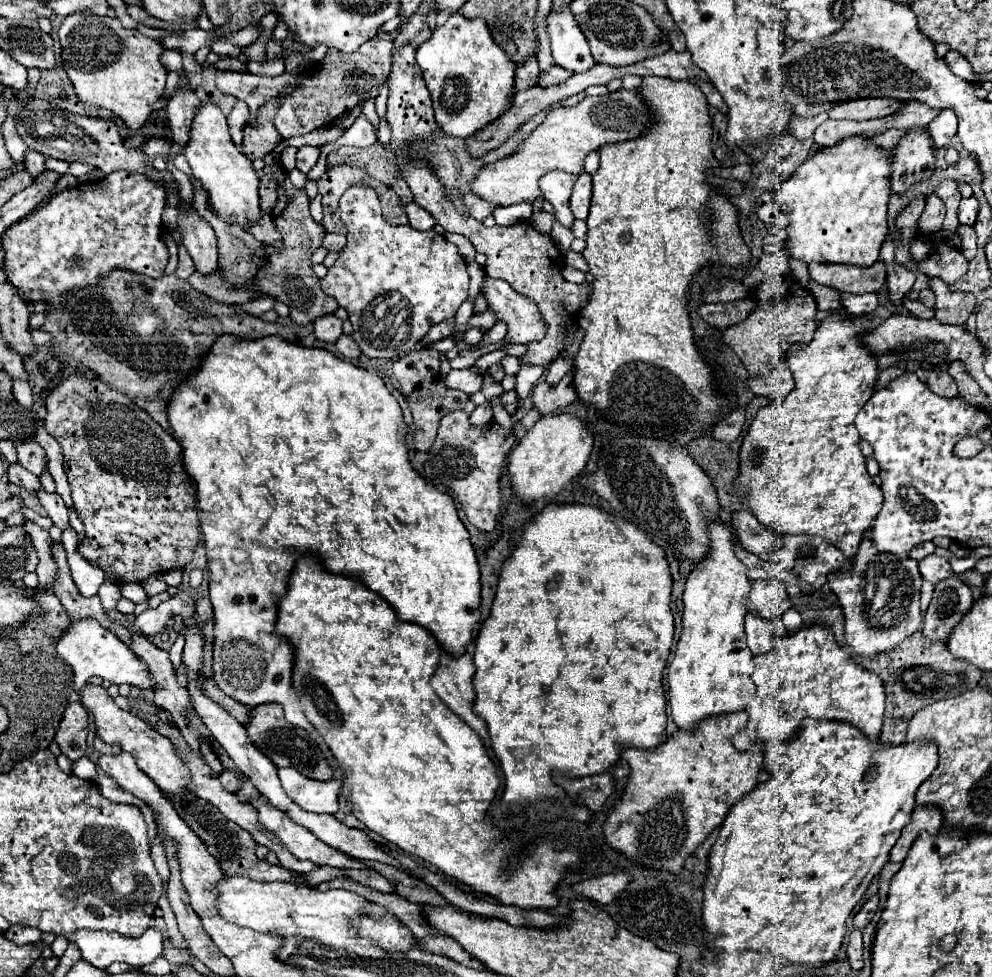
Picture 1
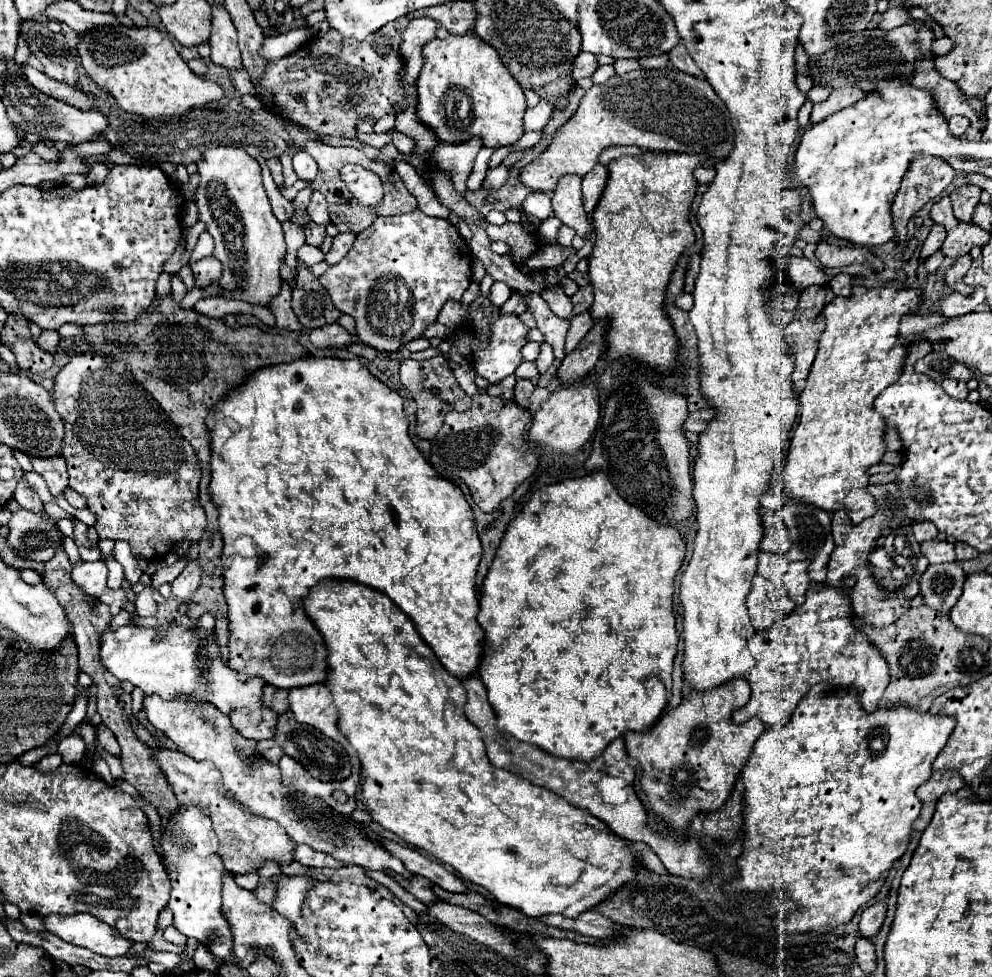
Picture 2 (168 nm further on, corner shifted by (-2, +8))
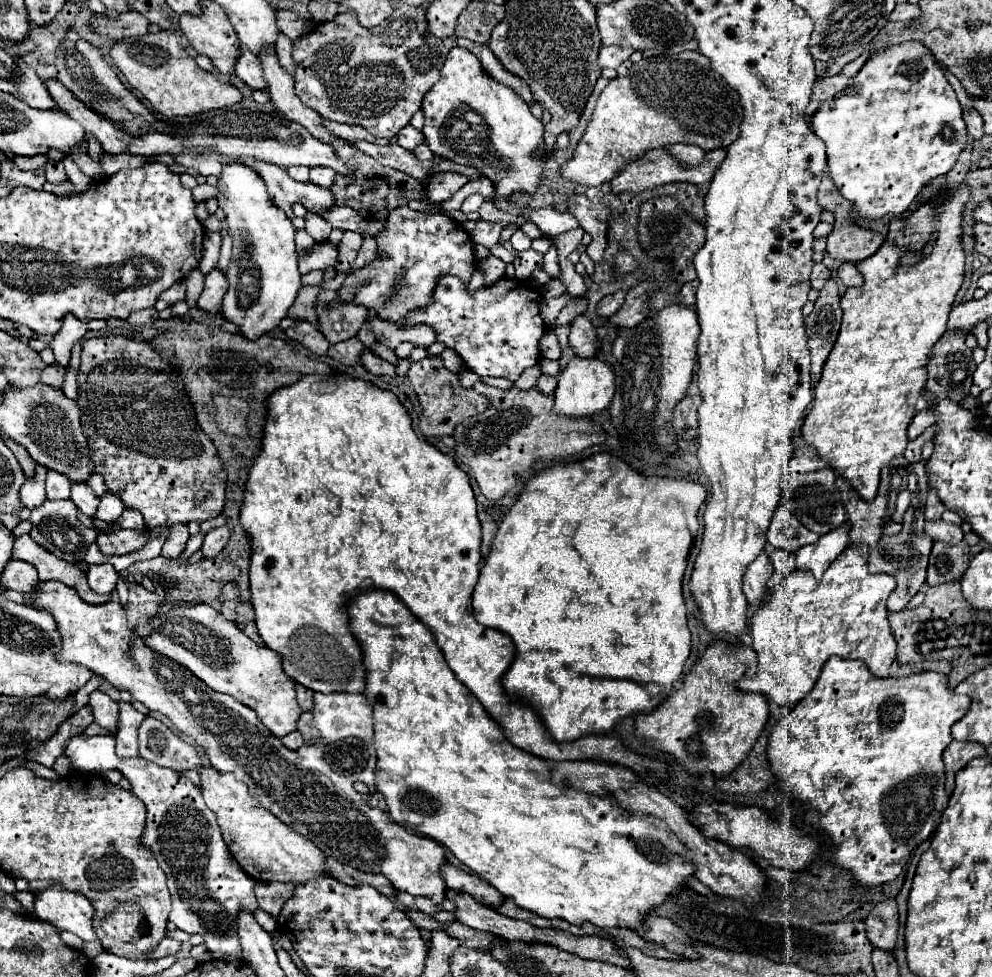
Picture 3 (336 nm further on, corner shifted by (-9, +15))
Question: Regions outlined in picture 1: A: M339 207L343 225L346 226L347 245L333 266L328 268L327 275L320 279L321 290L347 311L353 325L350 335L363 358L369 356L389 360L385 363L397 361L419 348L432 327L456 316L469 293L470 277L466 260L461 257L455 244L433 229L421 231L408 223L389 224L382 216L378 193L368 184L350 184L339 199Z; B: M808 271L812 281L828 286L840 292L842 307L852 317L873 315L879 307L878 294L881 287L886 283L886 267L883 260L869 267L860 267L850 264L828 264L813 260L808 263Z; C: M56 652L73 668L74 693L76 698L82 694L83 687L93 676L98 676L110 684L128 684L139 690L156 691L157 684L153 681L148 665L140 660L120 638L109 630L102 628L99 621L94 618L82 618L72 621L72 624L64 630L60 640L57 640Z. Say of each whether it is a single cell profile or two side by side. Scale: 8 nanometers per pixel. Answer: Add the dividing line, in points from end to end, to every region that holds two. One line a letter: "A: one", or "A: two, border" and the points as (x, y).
A: one
B: two, border (840, 293), (843, 291), (857, 294), (875, 293)
C: one

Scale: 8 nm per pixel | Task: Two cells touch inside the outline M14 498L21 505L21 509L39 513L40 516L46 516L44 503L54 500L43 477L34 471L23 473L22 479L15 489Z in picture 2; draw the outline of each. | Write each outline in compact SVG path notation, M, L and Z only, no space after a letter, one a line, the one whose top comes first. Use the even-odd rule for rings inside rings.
M27 471L23 473L22 479L24 479L31 488L39 495L41 502L46 503L50 502L50 500L54 500L53 494L49 491L49 487L47 487L47 483L40 474L34 471Z
M24 479L19 481L18 487L15 489L14 498L21 505L21 509L39 513L40 516L46 516L44 503L41 502L39 495L29 488Z

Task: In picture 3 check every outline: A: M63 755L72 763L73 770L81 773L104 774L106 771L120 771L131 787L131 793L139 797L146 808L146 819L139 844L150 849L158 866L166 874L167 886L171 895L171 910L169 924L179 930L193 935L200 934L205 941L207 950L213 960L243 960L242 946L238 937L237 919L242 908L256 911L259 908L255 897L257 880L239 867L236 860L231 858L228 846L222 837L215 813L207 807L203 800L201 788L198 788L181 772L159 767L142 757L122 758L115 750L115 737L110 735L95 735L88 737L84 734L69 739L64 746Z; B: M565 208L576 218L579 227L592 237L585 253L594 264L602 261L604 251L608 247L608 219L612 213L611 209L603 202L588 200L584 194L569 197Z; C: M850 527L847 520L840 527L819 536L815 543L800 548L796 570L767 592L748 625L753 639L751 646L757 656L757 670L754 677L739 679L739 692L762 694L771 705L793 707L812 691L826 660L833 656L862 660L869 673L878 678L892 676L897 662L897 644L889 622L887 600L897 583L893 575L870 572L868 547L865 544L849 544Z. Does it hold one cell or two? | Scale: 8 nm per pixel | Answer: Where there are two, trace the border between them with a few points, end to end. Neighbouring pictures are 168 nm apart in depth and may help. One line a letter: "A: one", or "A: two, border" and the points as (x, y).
A: one
B: one
C: two, border (849, 544), (818, 579), (807, 570), (797, 568)

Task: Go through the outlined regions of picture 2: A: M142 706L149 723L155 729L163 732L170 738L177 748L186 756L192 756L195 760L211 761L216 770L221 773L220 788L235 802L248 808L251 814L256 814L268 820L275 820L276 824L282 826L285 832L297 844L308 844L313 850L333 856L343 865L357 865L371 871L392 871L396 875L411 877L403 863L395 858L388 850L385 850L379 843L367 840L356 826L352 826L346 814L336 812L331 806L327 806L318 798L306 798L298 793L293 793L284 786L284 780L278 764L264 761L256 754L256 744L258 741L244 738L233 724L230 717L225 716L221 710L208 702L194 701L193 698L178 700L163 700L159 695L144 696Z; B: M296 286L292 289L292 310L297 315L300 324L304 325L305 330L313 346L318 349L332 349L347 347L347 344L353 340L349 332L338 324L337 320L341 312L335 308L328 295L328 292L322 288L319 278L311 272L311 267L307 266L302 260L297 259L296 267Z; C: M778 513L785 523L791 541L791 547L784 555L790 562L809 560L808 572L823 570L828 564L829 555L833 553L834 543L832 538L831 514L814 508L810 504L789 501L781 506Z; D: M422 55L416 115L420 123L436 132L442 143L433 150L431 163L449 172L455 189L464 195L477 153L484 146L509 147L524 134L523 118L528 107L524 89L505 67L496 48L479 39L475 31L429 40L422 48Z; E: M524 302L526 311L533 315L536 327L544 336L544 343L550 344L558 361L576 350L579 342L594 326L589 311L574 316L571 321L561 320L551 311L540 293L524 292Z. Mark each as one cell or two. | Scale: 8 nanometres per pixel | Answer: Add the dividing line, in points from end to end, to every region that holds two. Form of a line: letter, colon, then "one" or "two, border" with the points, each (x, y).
A: one
B: two, border (336, 322), (334, 321), (320, 327), (312, 327), (308, 331)
C: one
D: two, border (442, 143), (462, 142), (473, 135), (477, 135), (484, 145)
E: two, border (570, 321), (563, 344), (566, 353)

